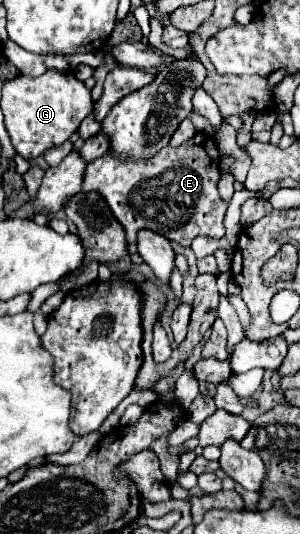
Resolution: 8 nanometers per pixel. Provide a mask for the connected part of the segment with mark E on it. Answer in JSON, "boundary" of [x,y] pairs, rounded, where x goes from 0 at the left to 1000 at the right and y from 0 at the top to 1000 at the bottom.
{"boundary":[[[663,247],[597,277],[557,273],[517,296],[477,300],[477,307],[383,300],[357,288],[310,300],[283,315],[270,360],[290,363],[323,356],[343,367],[357,390],[410,423],[423,457],[450,457],[450,434],[463,434],[463,427],[503,427],[510,434],[630,464],[657,442],[750,442],[743,408],[757,382],[737,375],[723,356],[723,311],[730,285],[717,262]]]}

